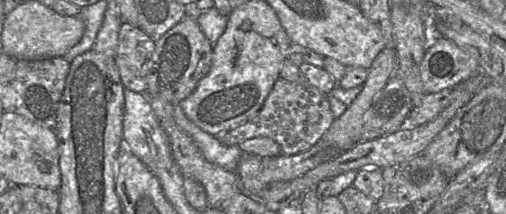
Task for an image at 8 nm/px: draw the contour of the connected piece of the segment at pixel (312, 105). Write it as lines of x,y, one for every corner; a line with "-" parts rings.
278,77
258,114
244,124
224,132
219,139
225,145
238,145
247,139
268,137
280,145
281,154
297,154
316,144
334,119
327,94
309,82
289,82

